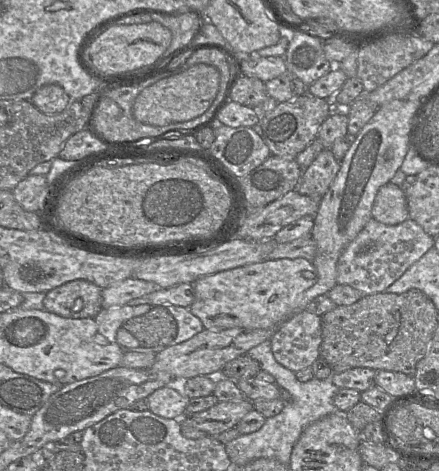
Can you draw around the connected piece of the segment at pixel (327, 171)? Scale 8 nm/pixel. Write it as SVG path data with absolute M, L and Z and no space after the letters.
M323 149L309 167L303 169L295 191L321 200L340 169L340 162L330 149Z

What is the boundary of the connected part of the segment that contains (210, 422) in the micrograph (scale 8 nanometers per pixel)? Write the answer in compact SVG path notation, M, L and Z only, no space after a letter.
M245 398L239 402L219 401L211 408L196 412L185 413L180 423L204 431L209 436L219 434L234 428L244 415L253 409L253 403Z

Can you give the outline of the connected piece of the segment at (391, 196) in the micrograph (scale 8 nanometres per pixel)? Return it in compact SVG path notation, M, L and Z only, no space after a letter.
M391 182L383 185L377 192L372 218L385 225L397 225L409 218L405 191Z

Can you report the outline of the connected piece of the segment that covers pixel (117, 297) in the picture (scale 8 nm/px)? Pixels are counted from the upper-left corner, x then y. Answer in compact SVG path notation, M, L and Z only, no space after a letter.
M127 278L102 289L102 308L126 305L131 299L147 296L160 288L154 282Z

